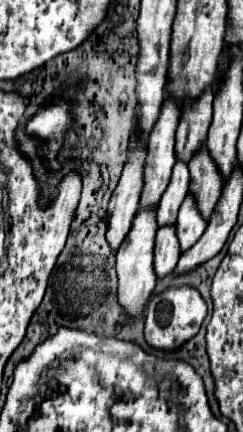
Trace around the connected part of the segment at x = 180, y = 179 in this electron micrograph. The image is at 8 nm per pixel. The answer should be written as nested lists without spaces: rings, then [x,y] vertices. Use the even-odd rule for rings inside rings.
[[[177,160],[177,164],[173,166],[169,186],[163,192],[161,202],[159,202],[159,210],[157,210],[159,212],[159,226],[171,224],[173,220],[177,220],[177,208],[181,206],[181,200],[185,198],[185,194],[189,190],[189,182],[191,182],[189,166],[183,160]]]

